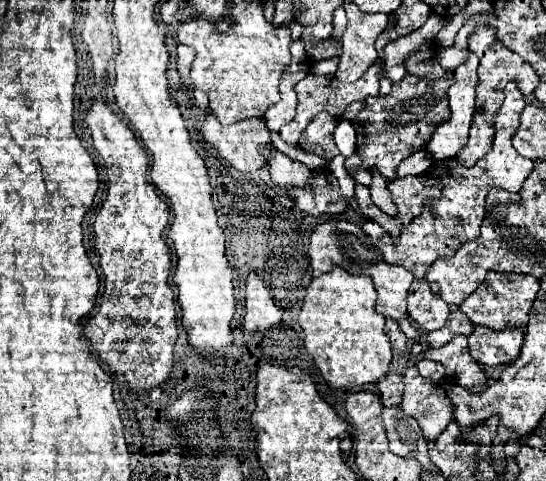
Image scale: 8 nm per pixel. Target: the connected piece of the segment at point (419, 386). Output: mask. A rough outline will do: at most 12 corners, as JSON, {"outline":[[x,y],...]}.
{"outline":[[417,367],[403,375],[403,413],[417,419],[425,439],[453,419],[443,387]]}

